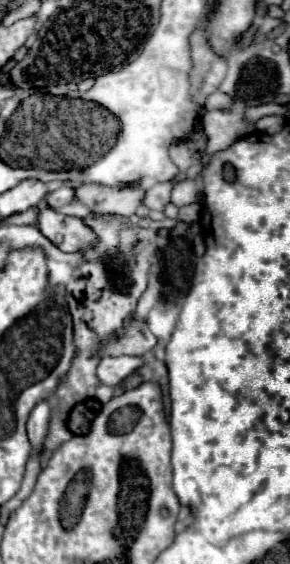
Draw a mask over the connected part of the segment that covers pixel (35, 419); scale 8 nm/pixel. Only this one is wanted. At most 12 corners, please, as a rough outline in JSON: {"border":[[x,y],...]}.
{"border":[[40,401],[26,425],[34,451],[42,449],[48,433],[50,405]]}

